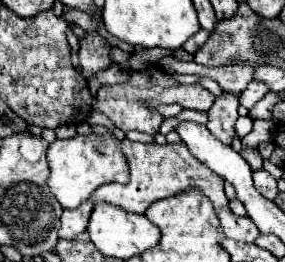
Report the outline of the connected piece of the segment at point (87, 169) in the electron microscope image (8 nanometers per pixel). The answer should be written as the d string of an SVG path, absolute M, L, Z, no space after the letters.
M108 131L104 135L76 135L70 139L56 139L48 147L48 187L60 201L64 209L74 209L82 201L90 199L90 195L106 183L128 183L128 163L120 149L120 141Z

